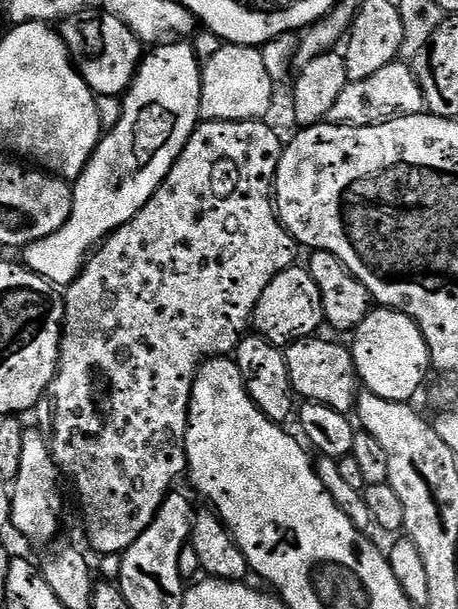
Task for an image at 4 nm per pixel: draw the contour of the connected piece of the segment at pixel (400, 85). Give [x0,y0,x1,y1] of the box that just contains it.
[327,60,424,126]

